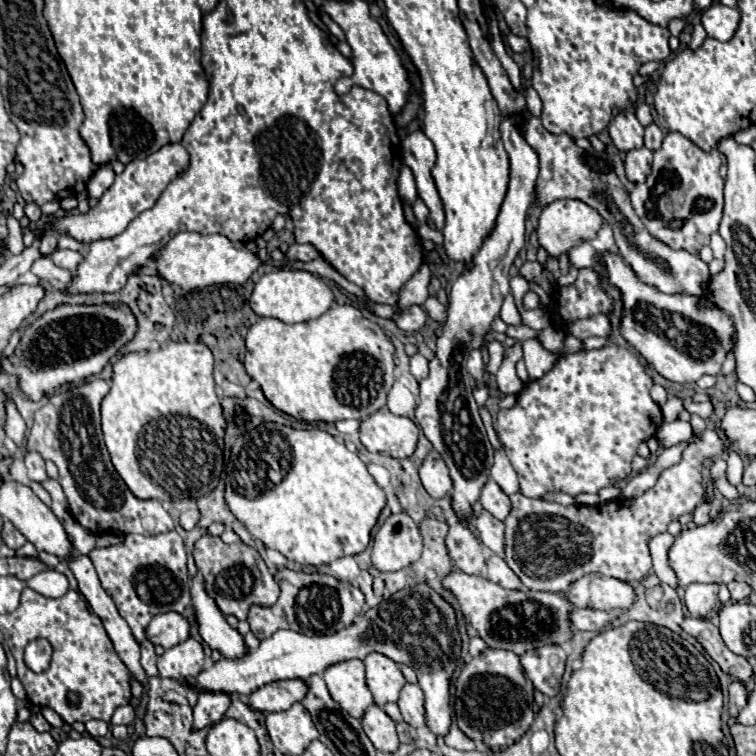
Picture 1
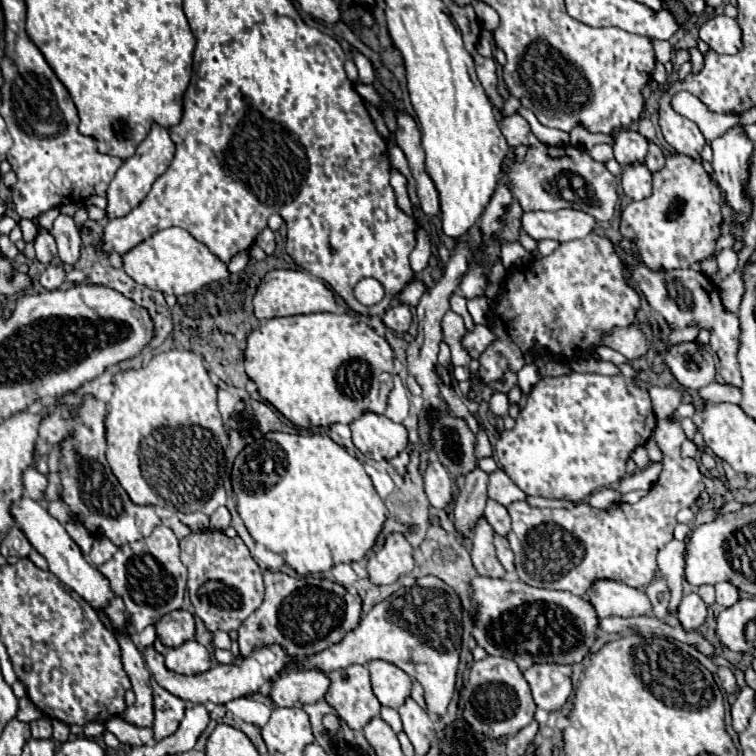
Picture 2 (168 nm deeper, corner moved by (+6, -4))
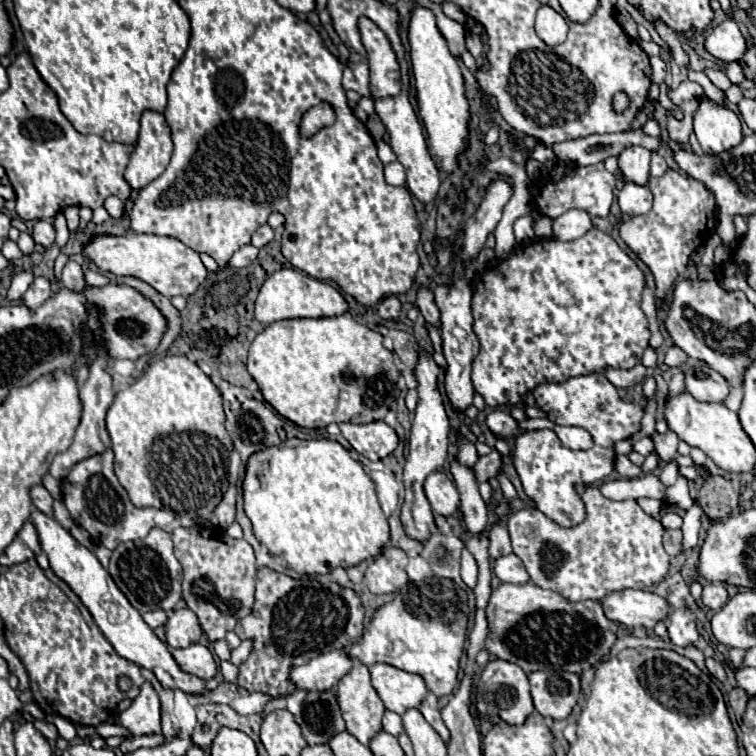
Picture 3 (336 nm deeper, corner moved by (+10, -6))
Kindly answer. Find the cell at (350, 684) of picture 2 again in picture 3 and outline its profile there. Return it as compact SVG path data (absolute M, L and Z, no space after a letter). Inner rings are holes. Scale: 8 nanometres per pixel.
M356 664L338 684L338 704L346 722L346 730L368 744L382 730L386 706L372 686L370 672L364 664Z

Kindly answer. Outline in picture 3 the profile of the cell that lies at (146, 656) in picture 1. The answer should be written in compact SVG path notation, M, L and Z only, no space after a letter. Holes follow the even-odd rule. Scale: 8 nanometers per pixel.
M152 610L152 612L146 612L144 614L144 622L154 630L158 626L164 626L166 624L166 612L164 610Z

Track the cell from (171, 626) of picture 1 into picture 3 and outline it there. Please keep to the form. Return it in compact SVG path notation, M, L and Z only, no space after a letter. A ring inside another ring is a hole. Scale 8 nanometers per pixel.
M190 608L172 610L168 614L168 622L164 628L166 628L166 640L172 648L186 648L198 642L202 636L198 616Z

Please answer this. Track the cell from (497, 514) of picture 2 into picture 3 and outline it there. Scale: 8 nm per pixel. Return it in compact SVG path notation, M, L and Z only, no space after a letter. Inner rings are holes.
M498 522L490 528L490 558L496 560L500 556L512 554L512 546L510 546L510 536L506 530L504 522Z

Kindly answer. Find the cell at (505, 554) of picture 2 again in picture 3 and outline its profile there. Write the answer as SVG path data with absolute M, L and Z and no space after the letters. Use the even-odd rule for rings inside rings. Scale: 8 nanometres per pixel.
M516 554L494 560L494 574L502 582L512 582L512 584L526 584L530 580L526 568L522 566L522 560Z

